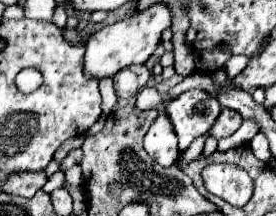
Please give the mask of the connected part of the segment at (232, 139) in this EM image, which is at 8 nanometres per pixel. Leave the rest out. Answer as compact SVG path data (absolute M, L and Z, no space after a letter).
M245 119L243 125L241 125L233 135L229 135L229 137L225 137L225 139L219 141L217 151L229 151L229 149L233 149L233 147L237 147L237 145L247 145L247 141L251 141L257 133L259 133L257 123Z

